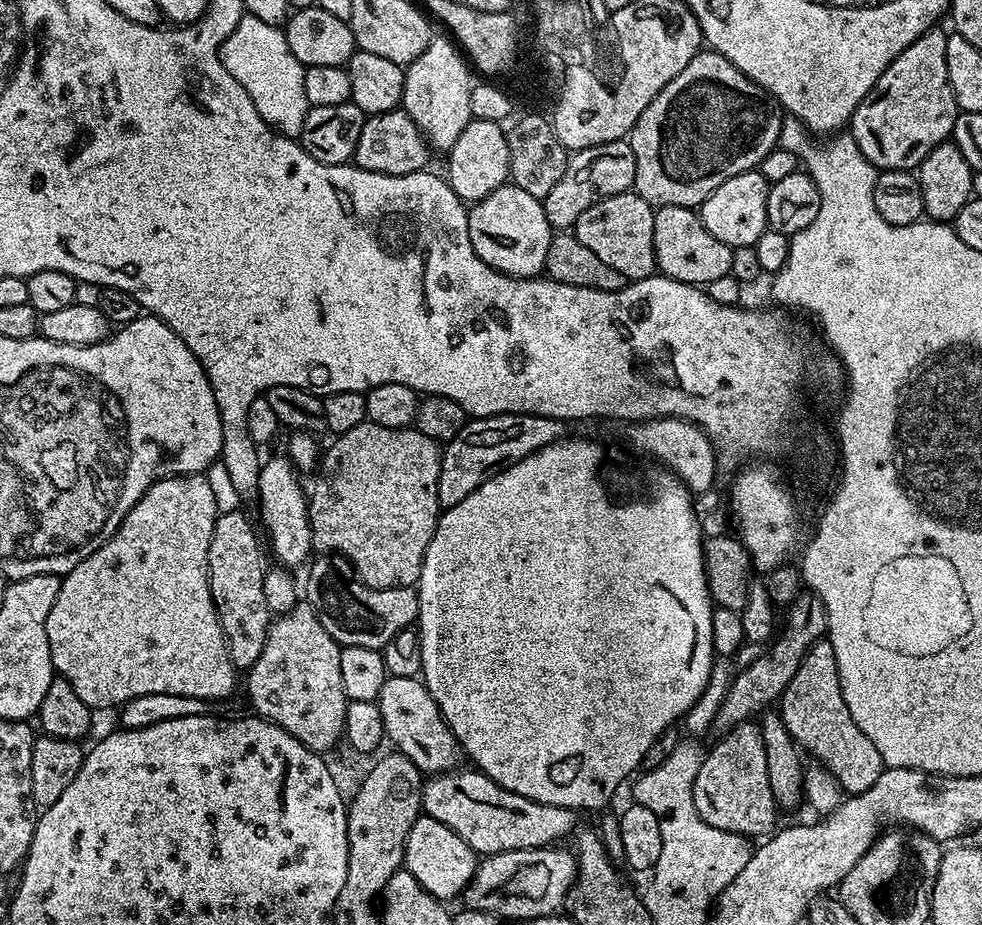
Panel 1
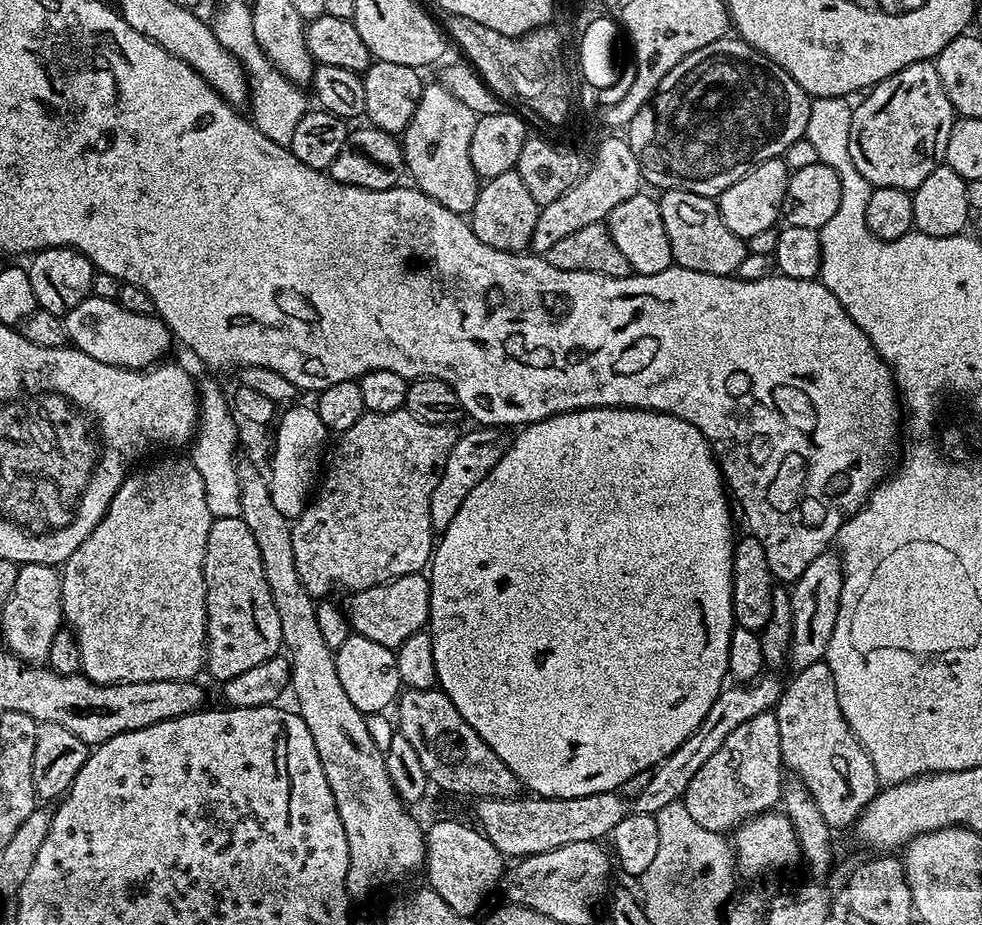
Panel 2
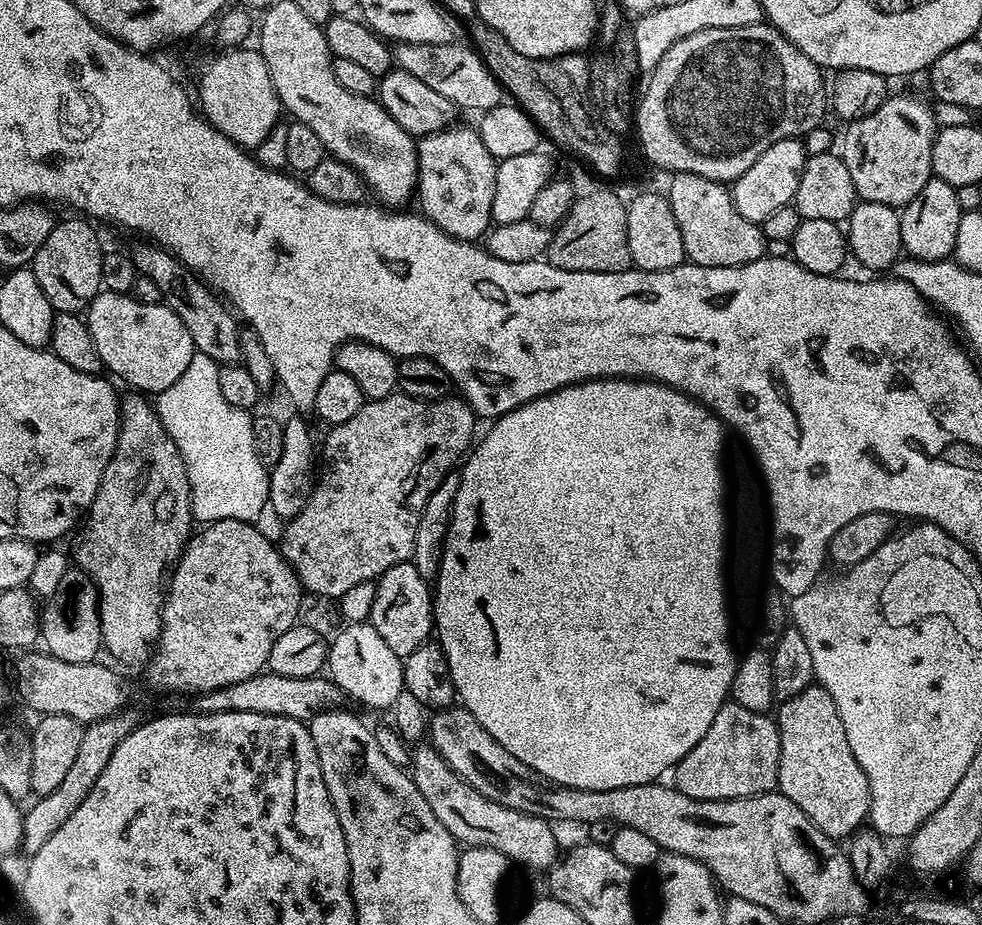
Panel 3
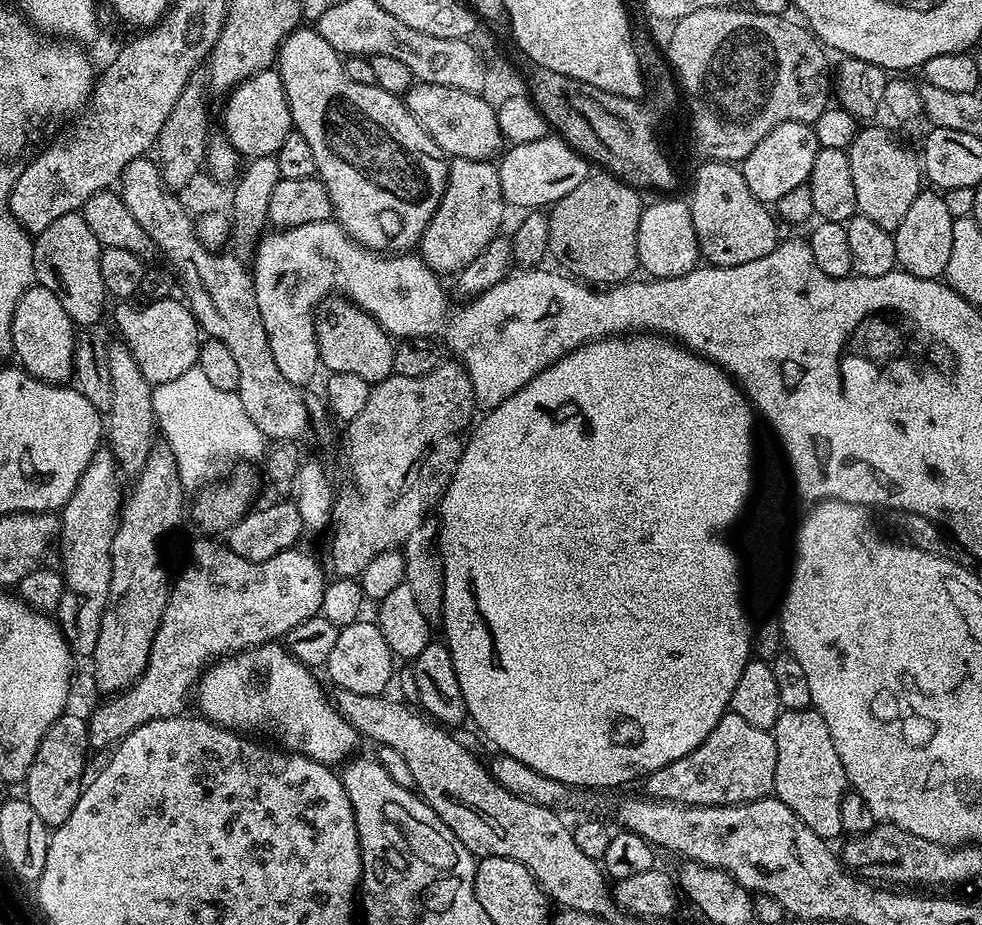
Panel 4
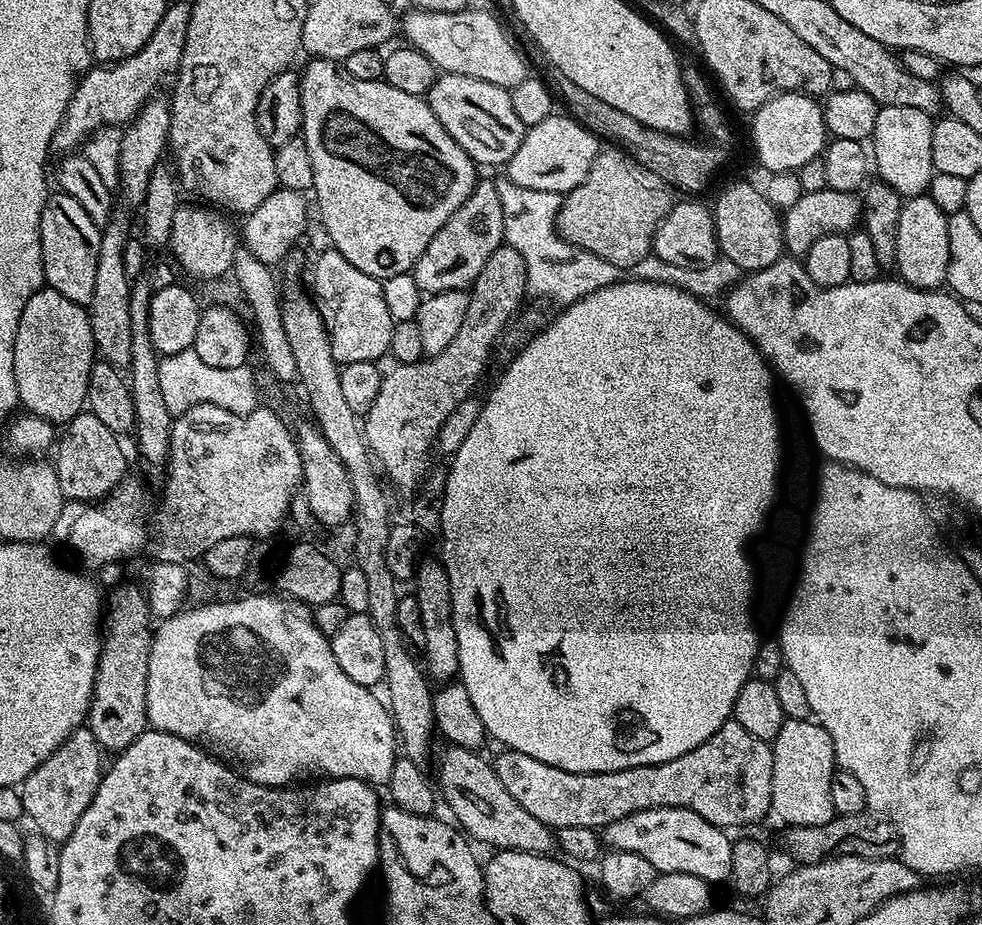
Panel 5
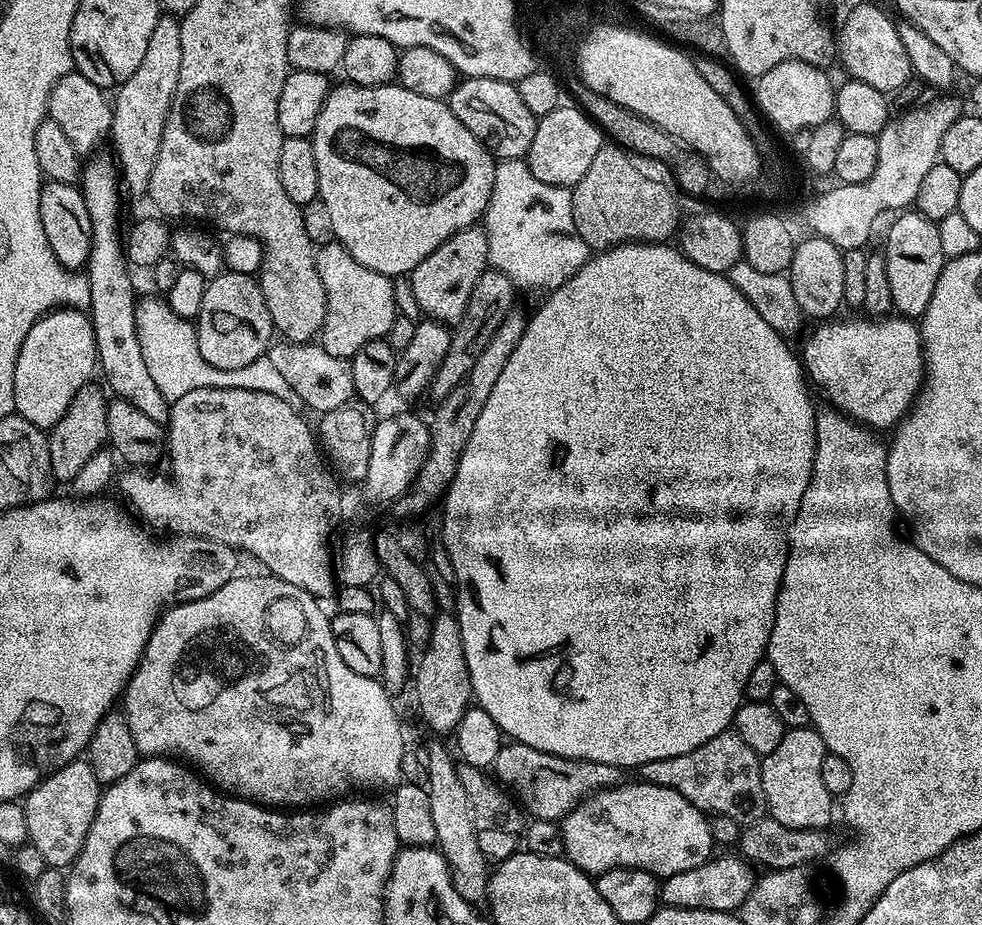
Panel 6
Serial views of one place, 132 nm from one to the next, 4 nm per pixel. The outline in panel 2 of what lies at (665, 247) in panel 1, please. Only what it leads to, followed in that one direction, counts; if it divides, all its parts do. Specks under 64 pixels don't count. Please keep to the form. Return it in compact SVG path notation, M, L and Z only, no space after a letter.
M677 186L661 191L658 199L675 267L719 276L738 272L749 254L748 246L744 239L734 234L734 230L730 230L730 226L726 226L726 222L722 222L719 203L713 197L694 194L686 187Z

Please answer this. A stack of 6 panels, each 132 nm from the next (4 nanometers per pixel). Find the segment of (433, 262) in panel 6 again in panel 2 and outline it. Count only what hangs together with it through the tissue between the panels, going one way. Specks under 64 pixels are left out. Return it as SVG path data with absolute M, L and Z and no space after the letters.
M428 82L414 118L410 118L402 133L404 163L407 175L412 175L411 183L436 202L442 202L446 210L461 214L471 213L482 183L470 162L470 138L474 138L477 119L476 112L466 102L458 102L443 84Z

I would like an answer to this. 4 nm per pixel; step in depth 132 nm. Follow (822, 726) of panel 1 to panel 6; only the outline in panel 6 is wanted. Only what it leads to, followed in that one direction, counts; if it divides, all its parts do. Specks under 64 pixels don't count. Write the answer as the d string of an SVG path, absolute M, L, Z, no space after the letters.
M789 728L784 733L782 742L770 754L760 761L762 790L768 803L767 815L782 822L782 826L791 828L827 829L832 820L834 797L826 790L822 782L822 758L826 749L816 729Z

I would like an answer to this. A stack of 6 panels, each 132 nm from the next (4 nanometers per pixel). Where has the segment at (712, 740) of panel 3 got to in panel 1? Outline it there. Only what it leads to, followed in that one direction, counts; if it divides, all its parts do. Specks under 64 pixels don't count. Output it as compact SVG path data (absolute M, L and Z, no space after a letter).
M745 722L725 731L721 736L724 737L709 752L707 750L701 768L694 778L693 794L697 812L705 822L718 830L740 833L745 838L767 837L777 827L778 809L774 794L770 790L770 773L766 771L766 746L762 746L759 727L755 723Z

